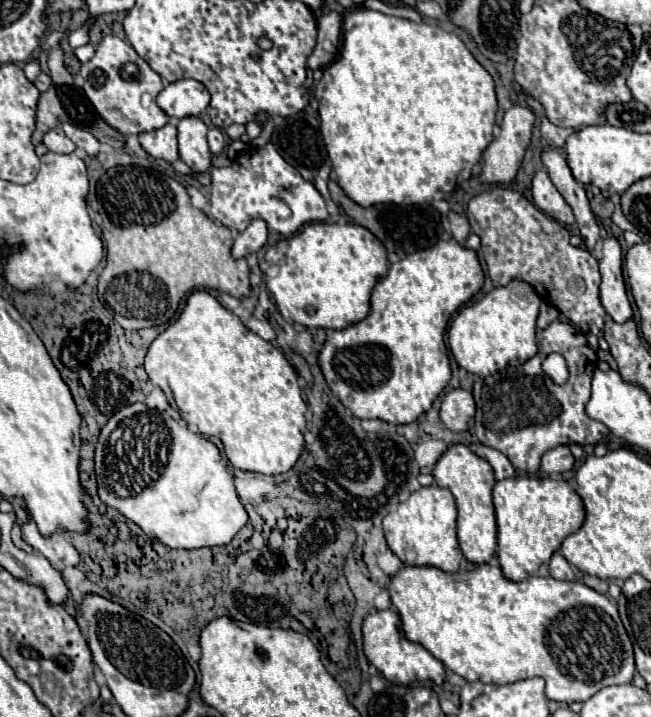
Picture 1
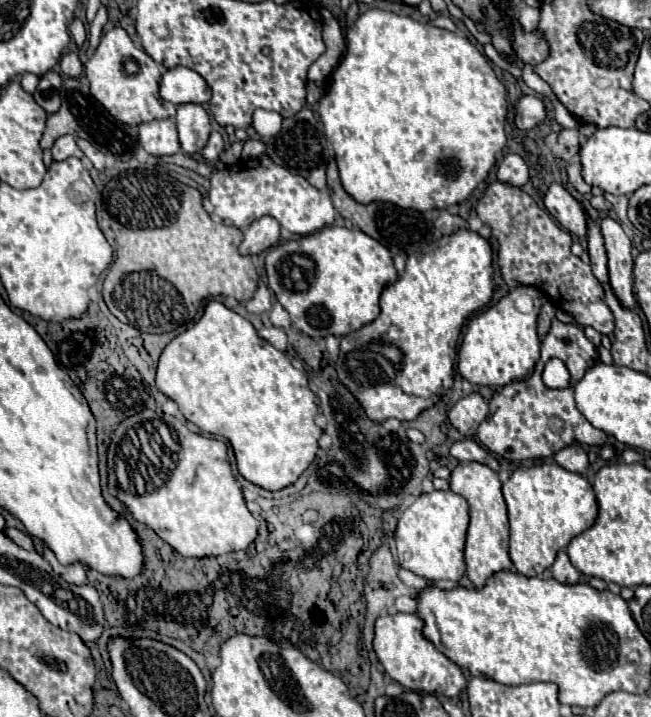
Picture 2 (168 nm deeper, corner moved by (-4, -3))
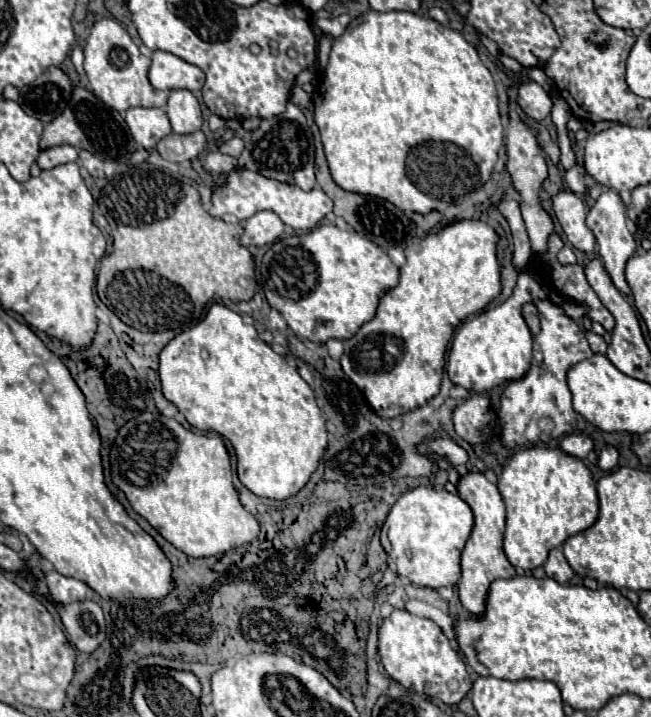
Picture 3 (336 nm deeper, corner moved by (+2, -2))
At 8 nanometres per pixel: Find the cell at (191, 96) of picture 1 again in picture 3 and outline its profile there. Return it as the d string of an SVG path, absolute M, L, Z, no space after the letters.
M153 51L149 81L155 89L191 89L199 91L205 83L205 73L181 57L167 51Z

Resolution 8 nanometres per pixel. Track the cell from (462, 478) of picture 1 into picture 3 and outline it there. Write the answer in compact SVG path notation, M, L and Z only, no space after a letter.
M467 473L461 477L459 497L471 507L475 515L475 527L471 537L461 553L461 581L459 581L459 599L461 605L469 611L471 617L479 617L485 613L485 601L489 593L489 585L495 579L511 579L515 577L515 567L503 553L503 531L505 531L505 503L497 485L487 481L483 473Z

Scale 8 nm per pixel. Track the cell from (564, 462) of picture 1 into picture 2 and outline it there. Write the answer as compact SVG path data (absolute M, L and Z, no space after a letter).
M567 446L567 448L559 450L555 454L555 462L559 466L563 466L565 470L577 472L577 474L581 474L587 468L587 464L589 464L587 454L585 454L585 450L581 446Z

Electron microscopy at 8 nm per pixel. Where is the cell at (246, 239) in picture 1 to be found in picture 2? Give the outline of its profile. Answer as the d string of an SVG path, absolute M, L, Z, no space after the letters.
M265 216L247 228L239 252L243 256L253 256L263 250L269 250L277 242L279 242L279 222L271 216Z

